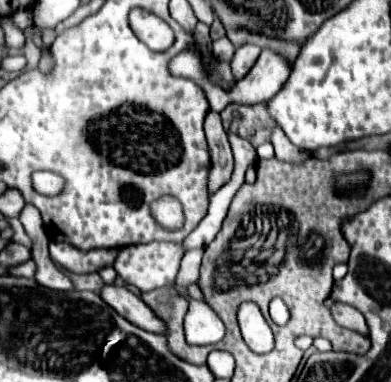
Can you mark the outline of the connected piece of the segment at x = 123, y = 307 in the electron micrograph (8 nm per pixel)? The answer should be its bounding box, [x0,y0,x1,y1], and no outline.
[100,285,166,335]

